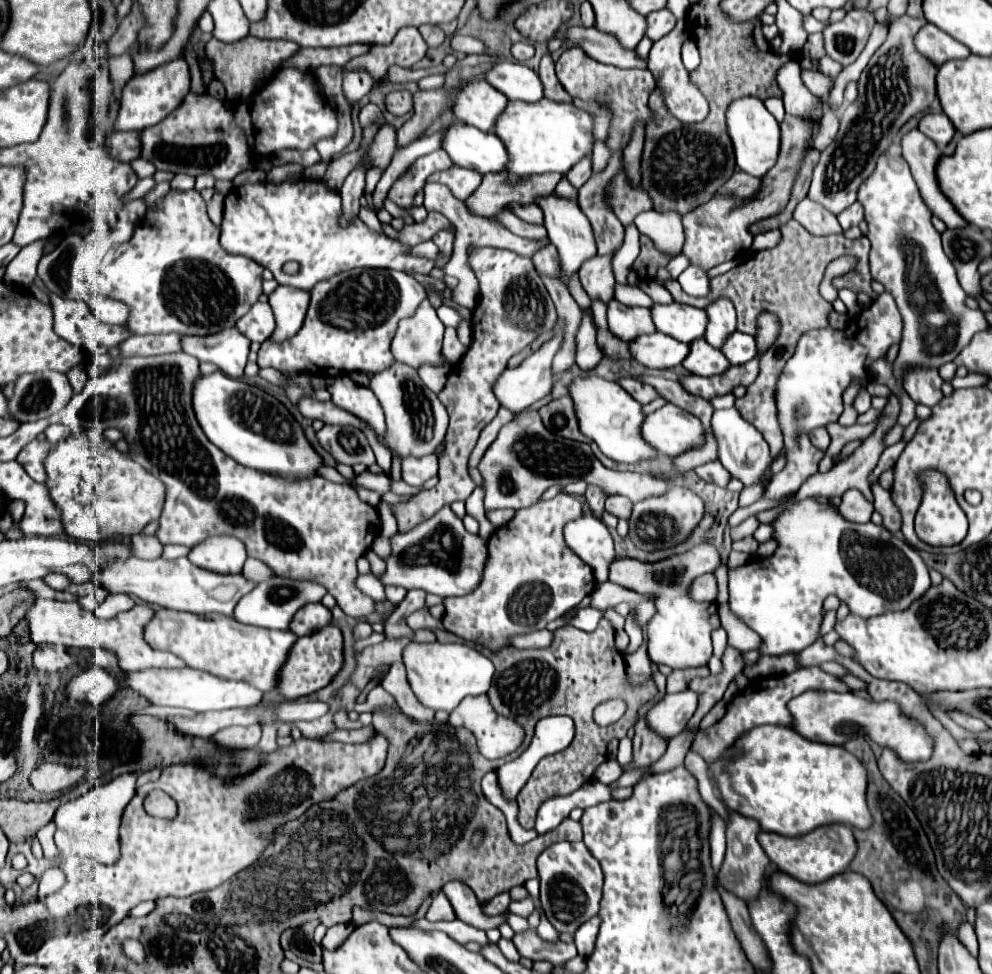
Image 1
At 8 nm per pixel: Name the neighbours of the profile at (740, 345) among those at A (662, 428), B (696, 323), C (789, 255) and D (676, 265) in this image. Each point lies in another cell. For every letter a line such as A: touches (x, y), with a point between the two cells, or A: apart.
A: apart
B: apart
C: touches (745, 333)
D: apart

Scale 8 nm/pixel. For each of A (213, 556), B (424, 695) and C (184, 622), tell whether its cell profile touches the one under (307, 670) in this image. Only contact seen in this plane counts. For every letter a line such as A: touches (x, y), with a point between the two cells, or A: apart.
A: apart
B: apart
C: touches (284, 665)

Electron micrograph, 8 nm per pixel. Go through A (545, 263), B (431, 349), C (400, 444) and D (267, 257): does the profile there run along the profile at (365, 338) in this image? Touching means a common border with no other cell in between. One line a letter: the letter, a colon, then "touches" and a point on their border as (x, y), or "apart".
A: apart
B: touches (397, 326)
C: touches (385, 368)
D: touches (361, 267)

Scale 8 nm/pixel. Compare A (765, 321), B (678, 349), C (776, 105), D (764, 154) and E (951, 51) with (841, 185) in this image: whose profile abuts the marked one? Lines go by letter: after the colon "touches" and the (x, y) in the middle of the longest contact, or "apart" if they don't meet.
A: apart
B: apart
C: apart
D: apart
E: touches (917, 50)

